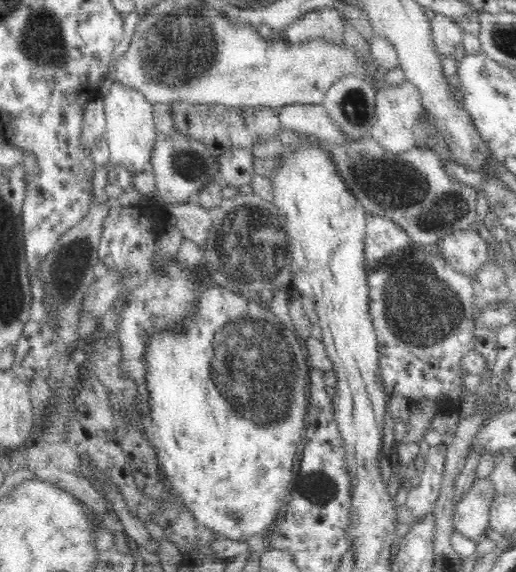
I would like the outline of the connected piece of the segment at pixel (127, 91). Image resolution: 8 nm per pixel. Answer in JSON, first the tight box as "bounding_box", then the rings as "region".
{"bounding_box":[101,82,158,173],"region":[[[119,82],[105,84],[101,99],[107,132],[103,137],[109,146],[110,161],[131,173],[150,168],[153,142],[158,133],[151,118],[150,102],[137,89]]]}

